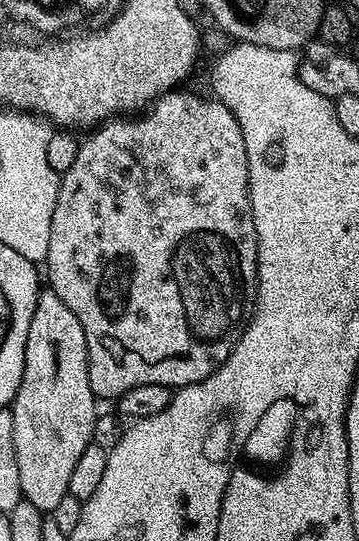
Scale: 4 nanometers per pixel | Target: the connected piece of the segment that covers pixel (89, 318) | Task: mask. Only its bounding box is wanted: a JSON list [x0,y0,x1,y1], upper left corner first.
[44,90,258,402]

